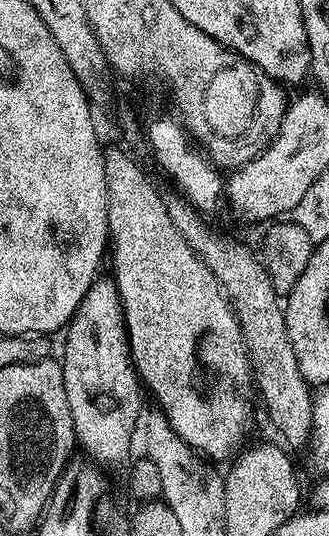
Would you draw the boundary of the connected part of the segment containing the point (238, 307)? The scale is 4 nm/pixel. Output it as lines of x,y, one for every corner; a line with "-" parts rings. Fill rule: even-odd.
172,195
167,198
168,214
174,227
178,227
182,239
210,267
214,279
227,295
242,331
244,348
252,364
254,389
264,400
264,409
268,412
268,421
280,432
279,440
285,446
293,445
300,449
309,444
312,435
313,390
300,371
298,361
294,359
294,349
286,335
284,307
281,294
270,283
264,262
256,257
240,242
231,241
224,233
211,229
205,218
193,209
183,197

